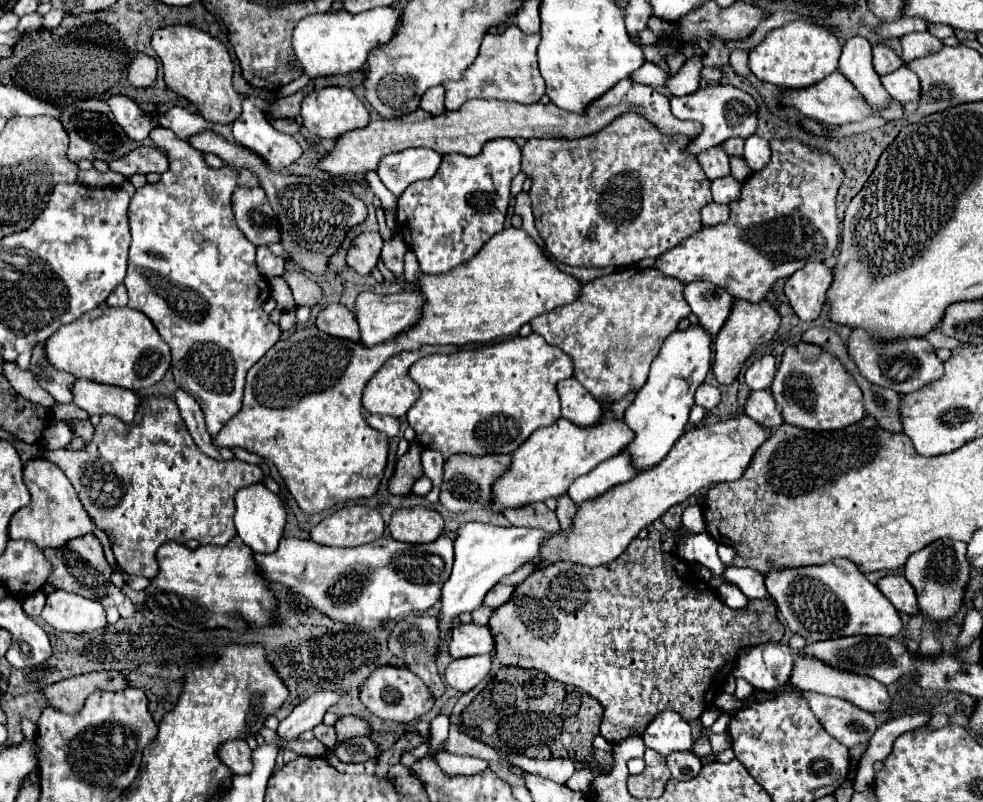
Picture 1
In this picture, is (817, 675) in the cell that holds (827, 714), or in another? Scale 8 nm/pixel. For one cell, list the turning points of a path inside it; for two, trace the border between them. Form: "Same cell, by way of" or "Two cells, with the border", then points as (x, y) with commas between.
Two cells, with the border (802, 692), (811, 690), (820, 694), (843, 698), (857, 706), (860, 710), (874, 715)

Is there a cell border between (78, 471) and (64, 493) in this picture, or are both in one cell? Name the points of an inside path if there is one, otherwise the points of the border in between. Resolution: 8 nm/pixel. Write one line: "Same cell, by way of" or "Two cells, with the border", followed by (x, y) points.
Two cells, with the border (41, 457), (44, 460), (48, 460), (49, 463), (56, 465), (68, 477), (84, 510), (88, 513), (93, 527), (105, 532), (111, 541), (114, 556)

